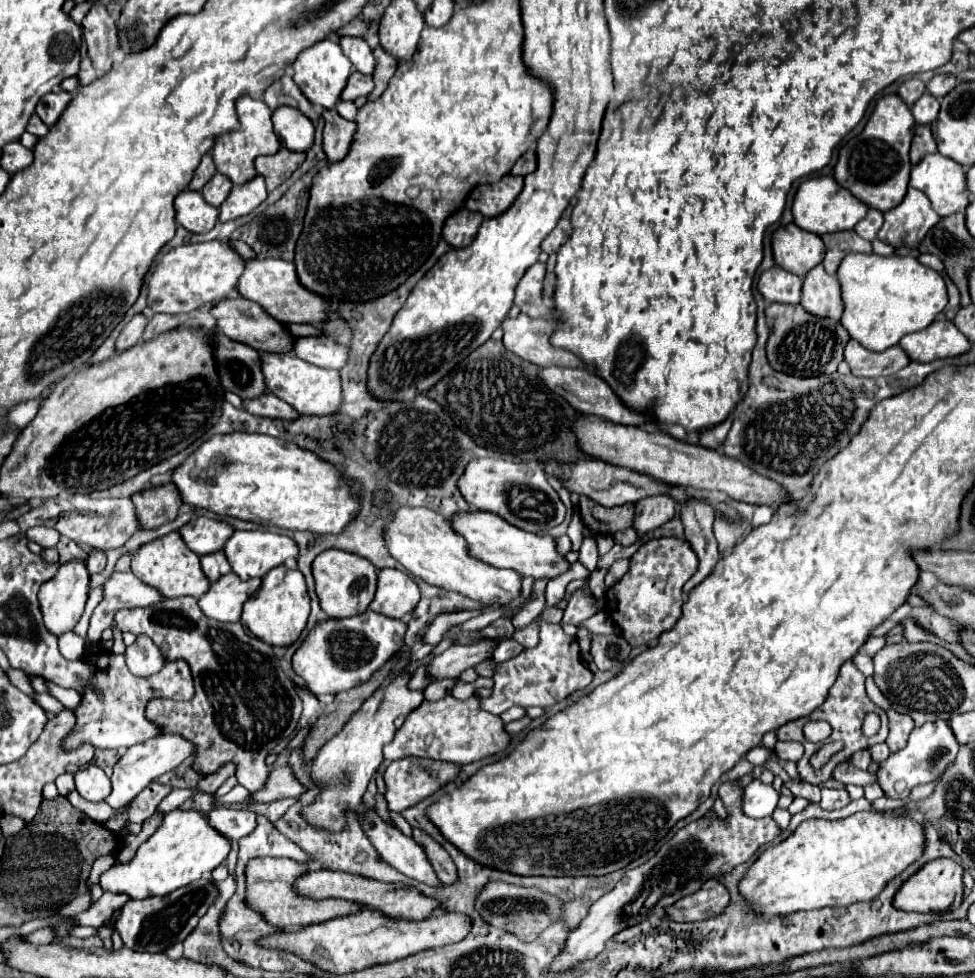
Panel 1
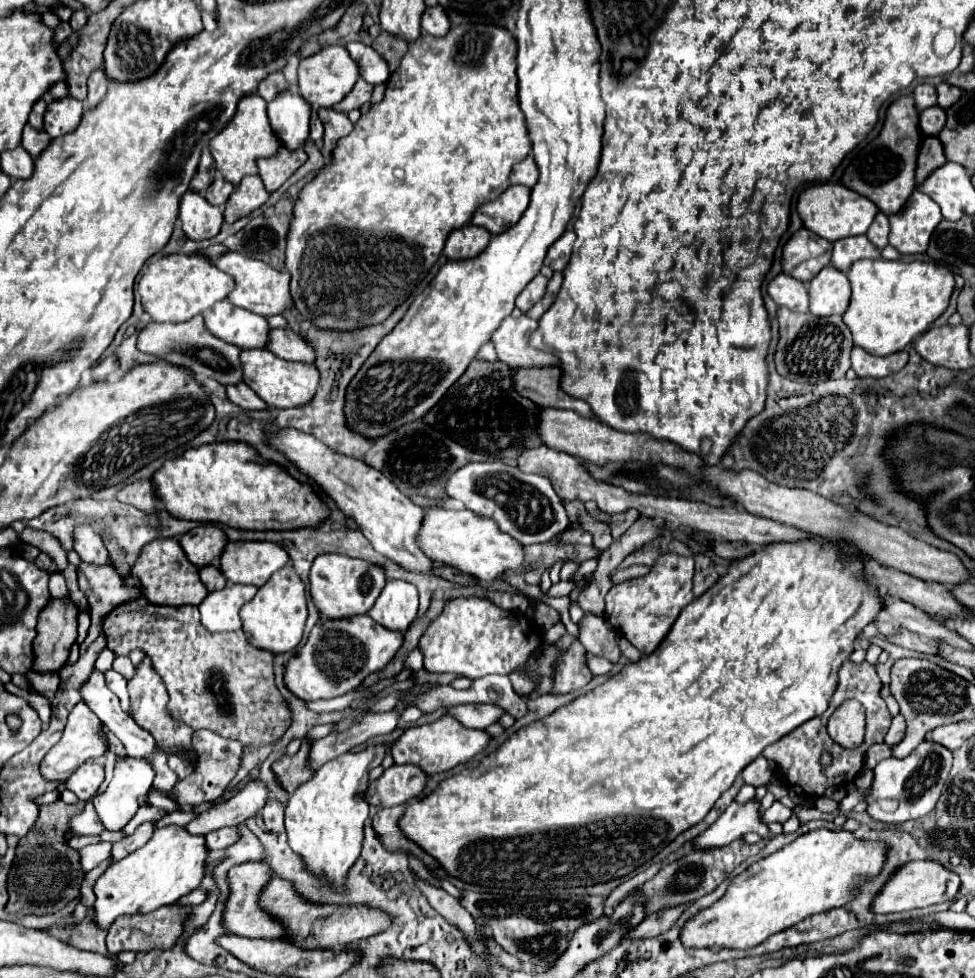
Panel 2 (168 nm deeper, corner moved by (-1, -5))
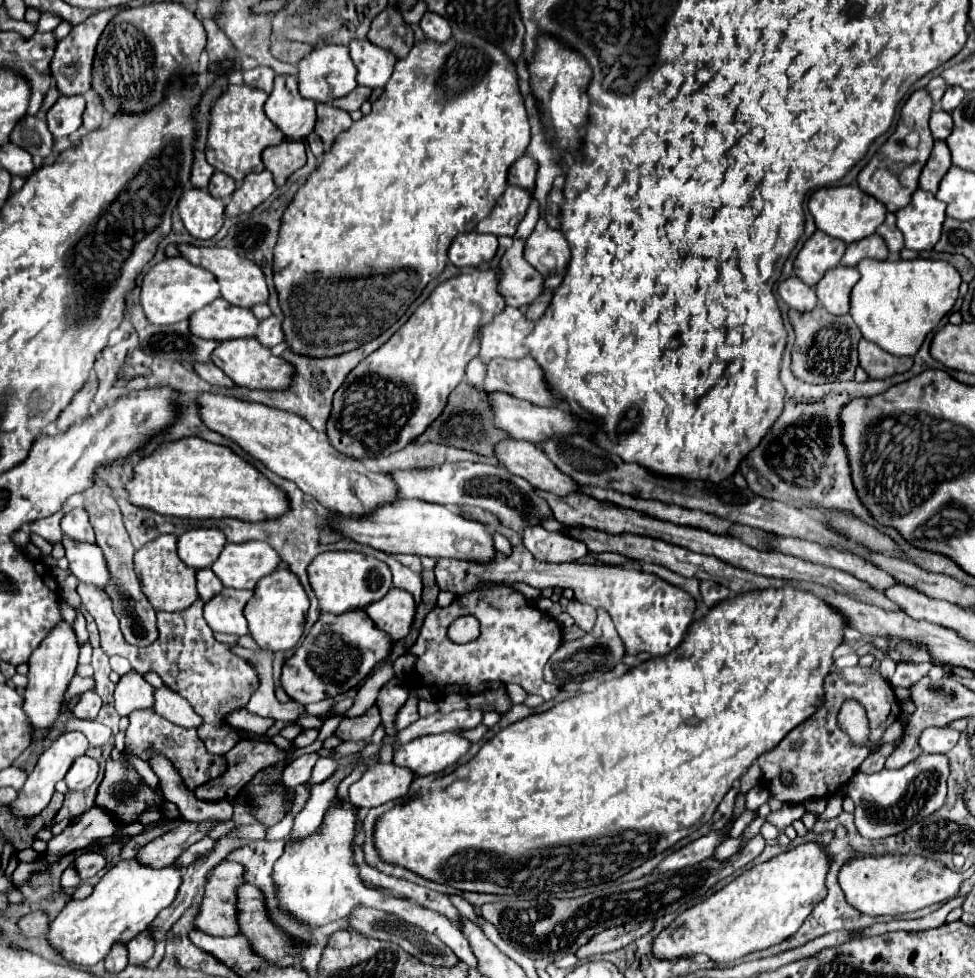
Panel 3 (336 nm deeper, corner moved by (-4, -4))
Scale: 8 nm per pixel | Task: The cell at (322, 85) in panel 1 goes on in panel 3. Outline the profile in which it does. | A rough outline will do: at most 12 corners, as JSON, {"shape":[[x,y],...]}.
{"shape":[[322,46],[298,64],[304,98],[326,104],[356,88],[348,46]]}

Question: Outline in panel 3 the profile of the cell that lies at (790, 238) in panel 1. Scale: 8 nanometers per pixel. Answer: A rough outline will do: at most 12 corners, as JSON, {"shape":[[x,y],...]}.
{"shape":[[816,230],[794,260],[814,286],[846,252],[842,240]]}

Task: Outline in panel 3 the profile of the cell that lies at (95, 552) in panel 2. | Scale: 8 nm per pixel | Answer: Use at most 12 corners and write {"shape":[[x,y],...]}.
{"shape":[[66,508],[60,528],[78,542],[94,542],[88,512]]}

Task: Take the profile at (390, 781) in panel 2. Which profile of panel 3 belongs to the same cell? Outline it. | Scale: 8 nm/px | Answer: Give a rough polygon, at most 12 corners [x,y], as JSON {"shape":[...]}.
{"shape":[[376,762],[350,786],[350,804],[374,808],[402,798],[414,774]]}

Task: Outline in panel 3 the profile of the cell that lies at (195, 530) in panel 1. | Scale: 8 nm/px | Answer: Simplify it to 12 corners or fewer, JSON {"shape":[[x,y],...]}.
{"shape":[[216,528],[178,538],[178,556],[196,570],[214,564],[226,538]]}

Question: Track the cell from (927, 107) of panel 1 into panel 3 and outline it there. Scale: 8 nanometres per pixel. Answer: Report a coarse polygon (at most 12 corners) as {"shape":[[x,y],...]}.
{"shape":[[934,110],[930,130],[936,140],[946,140],[954,128],[952,116]]}

